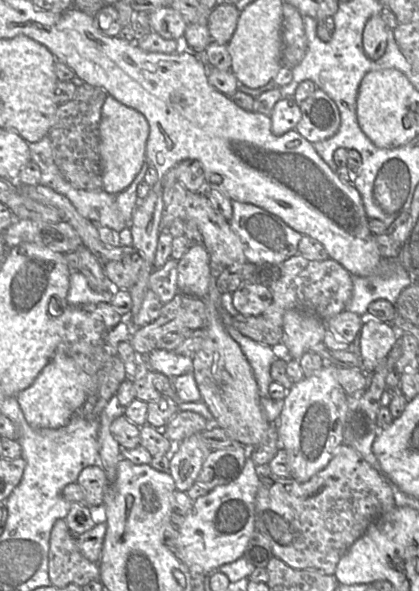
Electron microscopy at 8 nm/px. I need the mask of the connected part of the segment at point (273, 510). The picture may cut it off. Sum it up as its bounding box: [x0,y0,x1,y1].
[255,444,396,575]

